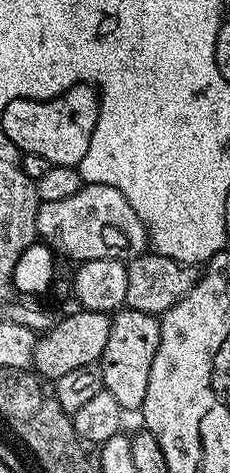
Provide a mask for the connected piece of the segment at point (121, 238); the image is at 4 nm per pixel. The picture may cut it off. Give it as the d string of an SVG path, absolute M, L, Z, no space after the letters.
M84 183L78 189L78 193L65 197L63 201L41 203L36 218L36 233L57 256L69 255L80 263L95 259L127 261L137 259L146 251L146 232L140 218L134 213L134 209L130 209L130 203L126 201L126 197L122 197L122 193L118 193L118 189L101 183Z

